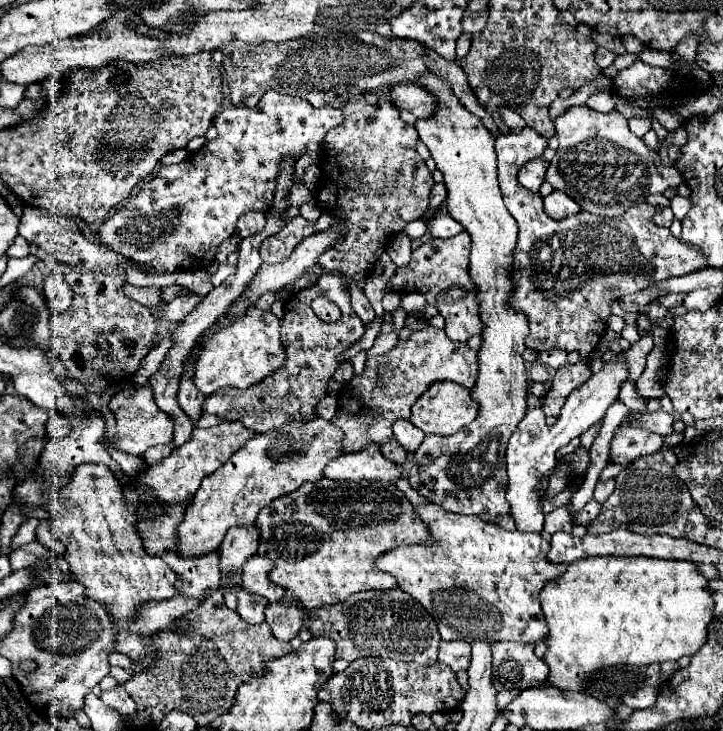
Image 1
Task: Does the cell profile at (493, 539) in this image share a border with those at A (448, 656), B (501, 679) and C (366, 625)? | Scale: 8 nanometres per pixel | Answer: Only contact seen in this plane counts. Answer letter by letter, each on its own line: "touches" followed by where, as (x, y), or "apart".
A: touches (456, 640)
B: touches (514, 640)
C: touches (423, 608)

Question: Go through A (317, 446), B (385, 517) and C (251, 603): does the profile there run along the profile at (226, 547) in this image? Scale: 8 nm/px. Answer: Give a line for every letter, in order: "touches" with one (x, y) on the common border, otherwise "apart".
A: touches (233, 527)
B: touches (258, 538)
C: apart

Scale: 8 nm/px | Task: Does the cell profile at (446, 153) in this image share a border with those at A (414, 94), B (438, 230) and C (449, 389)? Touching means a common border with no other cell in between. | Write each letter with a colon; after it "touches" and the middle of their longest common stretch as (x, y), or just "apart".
A: touches (436, 99)
B: touches (453, 217)
C: touches (466, 424)

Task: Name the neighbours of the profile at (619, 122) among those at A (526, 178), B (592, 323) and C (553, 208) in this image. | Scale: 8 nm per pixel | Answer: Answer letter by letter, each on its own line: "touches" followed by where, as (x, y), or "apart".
A: touches (546, 170)
B: touches (620, 214)
C: touches (568, 196)

